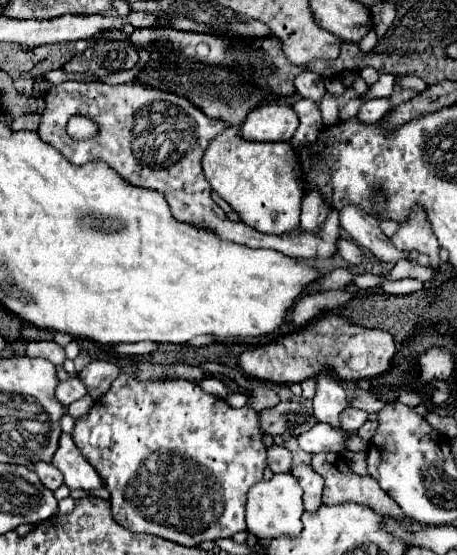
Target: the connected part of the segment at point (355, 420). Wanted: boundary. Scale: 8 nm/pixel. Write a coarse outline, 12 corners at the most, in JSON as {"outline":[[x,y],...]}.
{"outline":[[349,407],[341,415],[341,425],[357,431],[367,421],[367,411]]}

